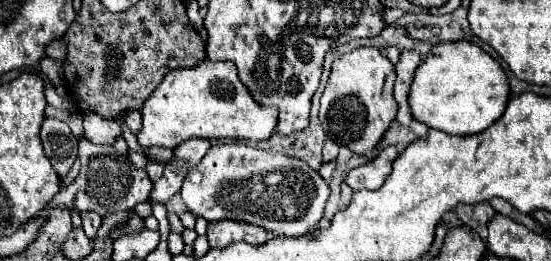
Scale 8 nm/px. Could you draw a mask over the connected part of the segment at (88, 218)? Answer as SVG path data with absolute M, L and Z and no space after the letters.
M82 212L80 216L82 216L82 228L84 228L86 236L88 236L90 240L94 240L96 234L98 234L98 228L100 228L100 224L102 224L102 216L96 214L96 212Z

